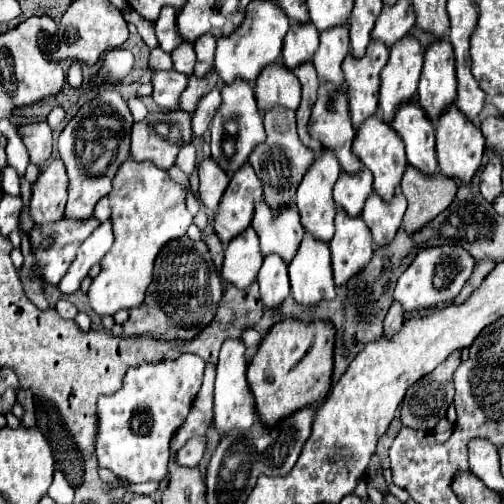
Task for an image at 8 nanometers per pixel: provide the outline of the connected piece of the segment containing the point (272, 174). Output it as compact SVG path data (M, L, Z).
M276 107L264 115L266 141L254 149L250 155L250 165L262 181L264 201L272 207L272 213L278 215L284 207L290 207L296 199L296 187L300 185L306 171L316 161L316 153L304 147L296 133L296 113L284 107Z

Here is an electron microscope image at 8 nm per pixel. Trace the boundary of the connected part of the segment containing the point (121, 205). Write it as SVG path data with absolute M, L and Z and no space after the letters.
M128 159L114 177L114 189L110 197L114 245L100 261L102 271L92 279L88 289L88 301L98 317L114 315L122 309L132 309L144 301L144 293L152 281L154 259L172 239L186 235L194 217L186 209L186 191L170 181L168 173L158 169L152 161Z

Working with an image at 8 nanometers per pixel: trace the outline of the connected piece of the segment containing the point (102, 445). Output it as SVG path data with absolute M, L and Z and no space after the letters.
M182 355L176 361L132 367L124 377L124 387L98 399L98 467L114 471L130 483L164 481L170 461L170 439L184 423L192 401L200 389L204 361L196 355Z

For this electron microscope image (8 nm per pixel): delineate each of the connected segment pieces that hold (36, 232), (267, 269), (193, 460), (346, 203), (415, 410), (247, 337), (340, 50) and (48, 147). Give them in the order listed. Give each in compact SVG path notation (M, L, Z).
M94 217L88 221L70 221L70 219L60 219L56 223L48 223L42 227L34 227L28 235L30 235L30 245L32 251L38 259L38 275L44 277L48 283L58 283L66 273L68 267L72 265L72 259L76 257L76 251L80 249L80 245L90 237L90 233L100 225L100 221L96 221Z
M268 255L258 273L260 297L264 309L278 309L286 297L290 297L290 281L288 267L278 255Z
M204 437L190 439L190 441L176 453L176 463L178 463L180 467L196 467L198 461L202 459L204 447L206 447L206 439L204 439Z
M362 169L356 175L342 173L334 185L334 203L348 215L358 217L364 209L366 199L372 195L372 175Z
M454 351L432 373L424 375L424 379L408 387L400 409L400 417L404 425L418 425L424 415L424 427L410 427L410 429L432 431L438 425L438 421L446 417L446 409L454 399L452 375L460 365L460 361L462 361L462 353Z
M246 329L242 339L244 339L244 345L248 349L248 355L252 355L260 347L260 343L262 343L262 335L256 329Z
M348 25L332 27L330 31L320 33L320 47L312 59L318 79L322 83L332 83L334 87L340 87L342 77L342 61L346 59L350 51L350 39L348 39Z
M46 121L22 125L20 135L22 135L22 141L28 149L30 163L34 163L36 167L42 169L52 153L52 129L50 129L50 125Z

